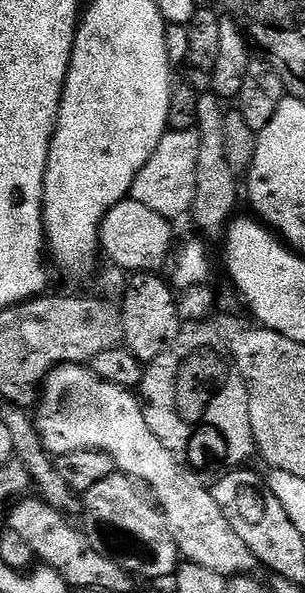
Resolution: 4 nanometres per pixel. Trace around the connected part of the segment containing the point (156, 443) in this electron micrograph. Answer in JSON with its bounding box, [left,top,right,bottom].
[35,363,258,577]

